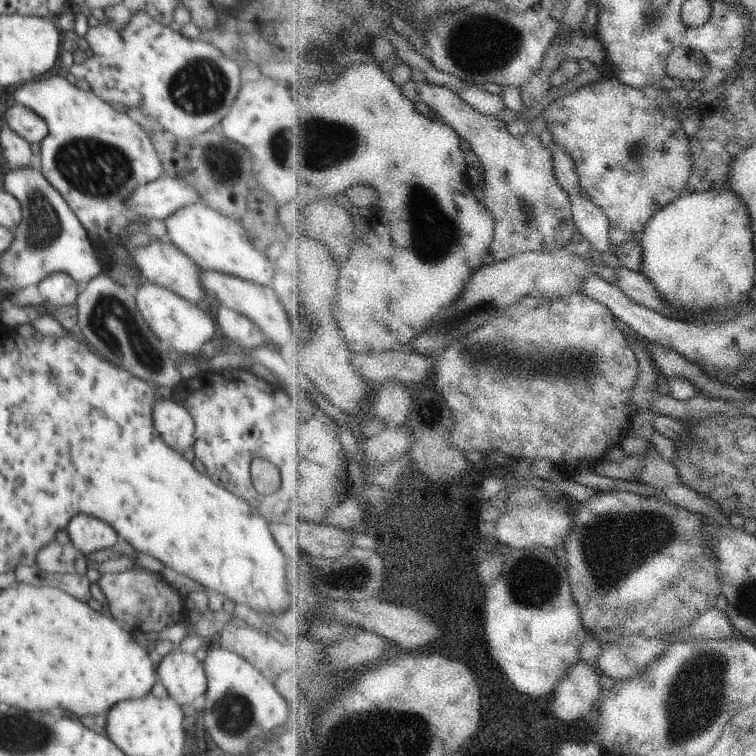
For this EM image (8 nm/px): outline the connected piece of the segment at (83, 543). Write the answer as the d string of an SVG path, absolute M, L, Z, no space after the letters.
M78 514L68 522L68 534L70 541L86 557L92 552L110 548L118 542L118 534L114 528L110 528L110 524L106 526L106 522L86 514Z

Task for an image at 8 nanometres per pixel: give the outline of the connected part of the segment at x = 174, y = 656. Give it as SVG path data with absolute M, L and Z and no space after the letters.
M175 649L164 657L157 676L170 697L180 706L197 704L207 692L207 677L203 662L194 654Z

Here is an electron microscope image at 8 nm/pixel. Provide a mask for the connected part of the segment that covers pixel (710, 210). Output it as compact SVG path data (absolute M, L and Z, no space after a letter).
M728 184L724 187L724 192L718 188L692 194L685 192L682 198L658 213L648 224L643 238L645 262L640 272L654 280L670 304L684 310L670 318L704 325L714 323L712 318L716 314L732 314L736 306L742 306L742 302L746 302L742 298L754 288L754 234L750 228L748 206L732 188L728 188Z

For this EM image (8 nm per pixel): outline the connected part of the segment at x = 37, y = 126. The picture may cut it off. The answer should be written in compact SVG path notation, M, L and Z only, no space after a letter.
M12 104L5 111L4 124L28 144L40 142L48 134L46 124L27 106Z

